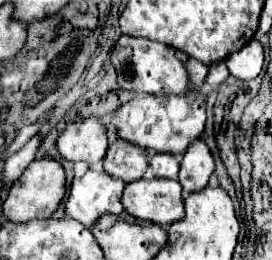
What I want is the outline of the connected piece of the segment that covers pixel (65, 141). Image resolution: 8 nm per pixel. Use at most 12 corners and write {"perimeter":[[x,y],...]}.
{"perimeter":[[96,119],[68,125],[58,137],[66,161],[94,165],[108,149]]}

